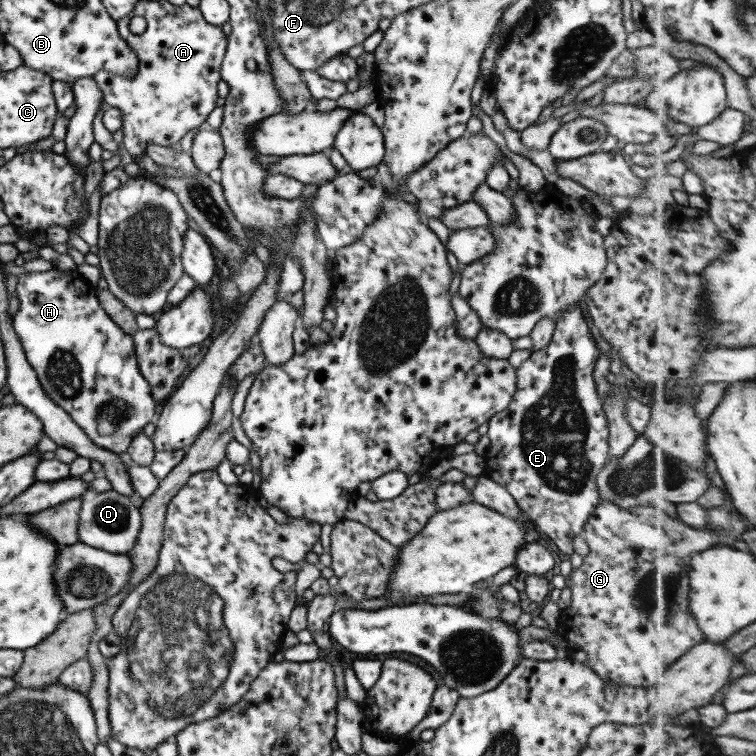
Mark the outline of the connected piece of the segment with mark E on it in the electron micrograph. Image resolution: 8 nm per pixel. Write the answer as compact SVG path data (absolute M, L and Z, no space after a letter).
M578 303L567 307L555 321L549 343L541 349L531 350L529 357L514 368L515 394L505 410L487 421L489 445L482 455L483 475L502 486L526 517L555 543L565 557L573 552L573 536L581 535L586 518L598 504L595 478L608 460L609 450L607 421L591 377L599 349L585 320Z

